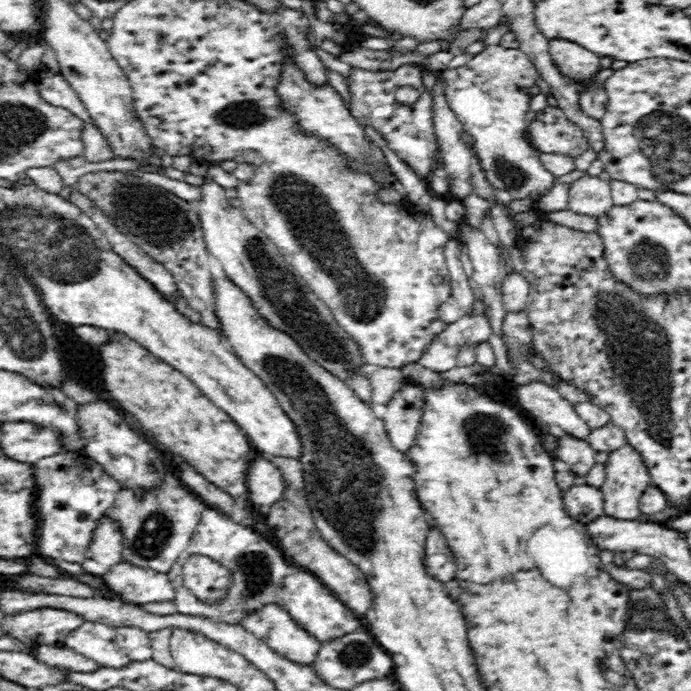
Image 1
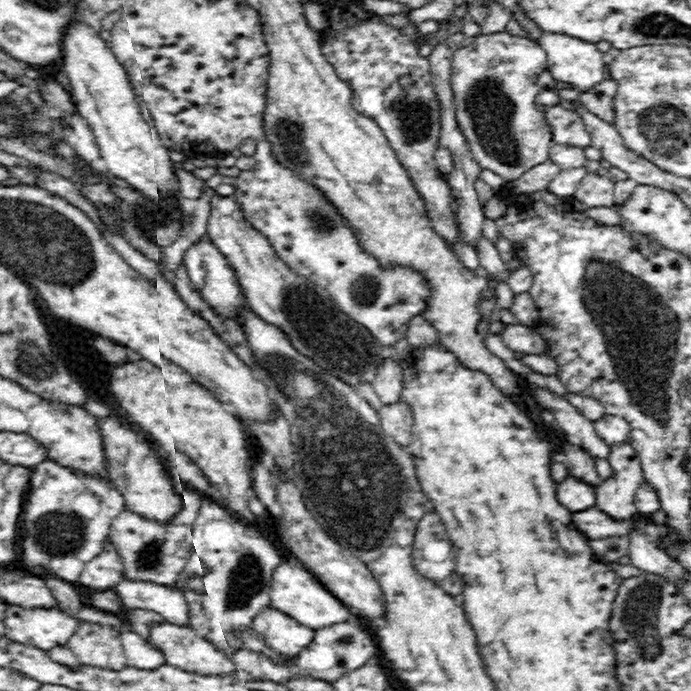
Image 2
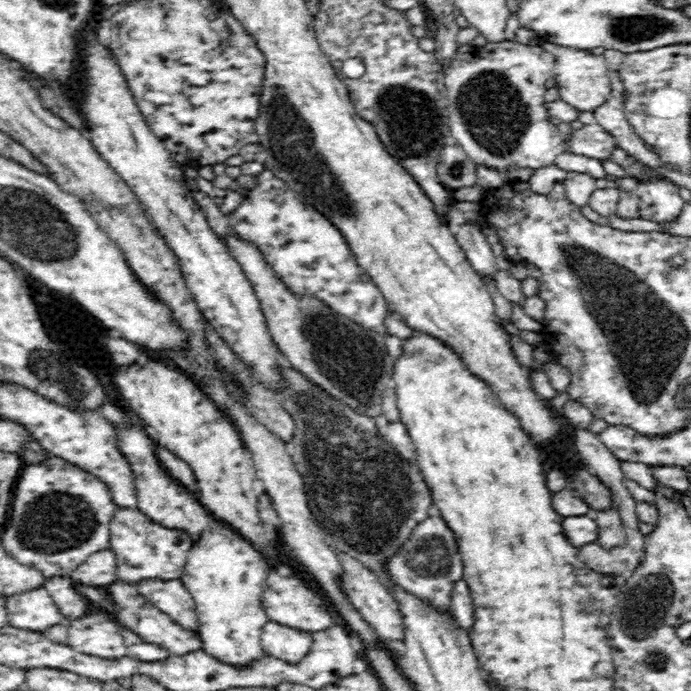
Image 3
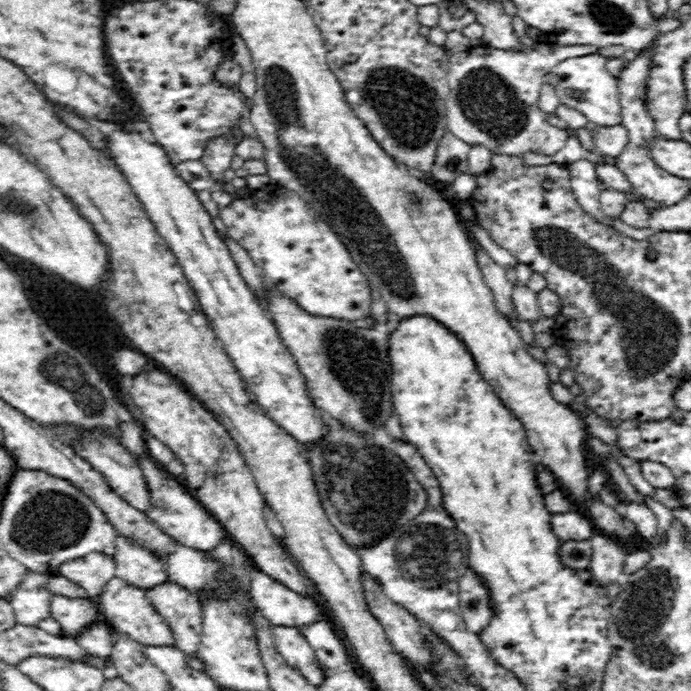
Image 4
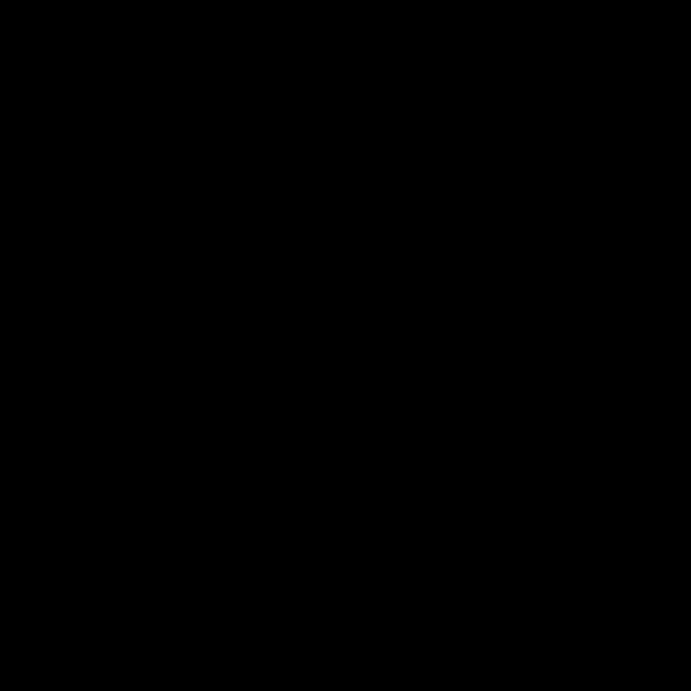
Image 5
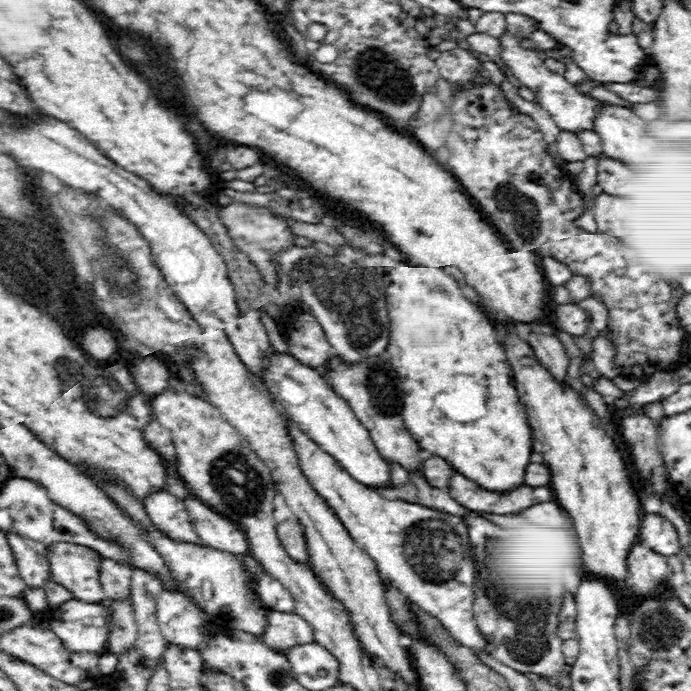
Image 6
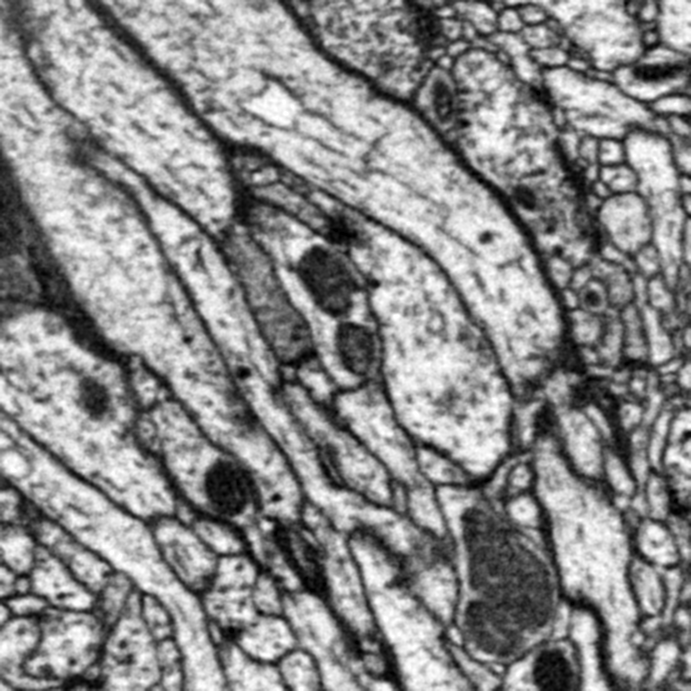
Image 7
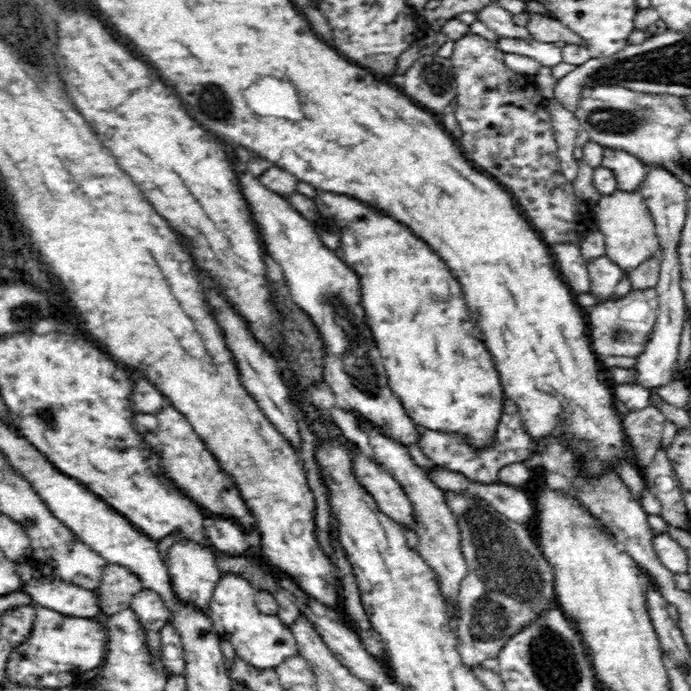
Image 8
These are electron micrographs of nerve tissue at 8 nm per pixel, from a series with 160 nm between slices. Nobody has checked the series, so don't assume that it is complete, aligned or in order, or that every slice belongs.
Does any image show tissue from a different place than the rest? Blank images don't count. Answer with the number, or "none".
none

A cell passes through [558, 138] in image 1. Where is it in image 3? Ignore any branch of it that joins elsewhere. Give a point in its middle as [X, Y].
[592, 141]

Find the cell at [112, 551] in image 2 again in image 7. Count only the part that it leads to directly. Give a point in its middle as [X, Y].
[51, 578]

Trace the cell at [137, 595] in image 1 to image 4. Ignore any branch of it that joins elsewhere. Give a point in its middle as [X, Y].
[183, 612]

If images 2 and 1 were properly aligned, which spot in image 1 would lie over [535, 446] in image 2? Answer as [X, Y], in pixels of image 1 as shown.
[537, 455]

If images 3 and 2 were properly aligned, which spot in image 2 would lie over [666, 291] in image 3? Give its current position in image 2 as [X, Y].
[664, 282]

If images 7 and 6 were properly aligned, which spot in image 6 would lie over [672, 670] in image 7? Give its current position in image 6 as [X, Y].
[682, 667]

